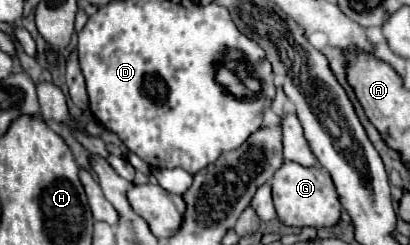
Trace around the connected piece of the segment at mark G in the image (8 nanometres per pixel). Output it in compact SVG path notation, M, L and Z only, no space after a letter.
M296 162L282 164L280 170L270 180L272 186L272 198L278 212L278 218L286 226L312 226L312 228L328 228L334 226L340 220L340 204L334 190L334 182L330 180L330 174L324 172L320 166L304 168Z

